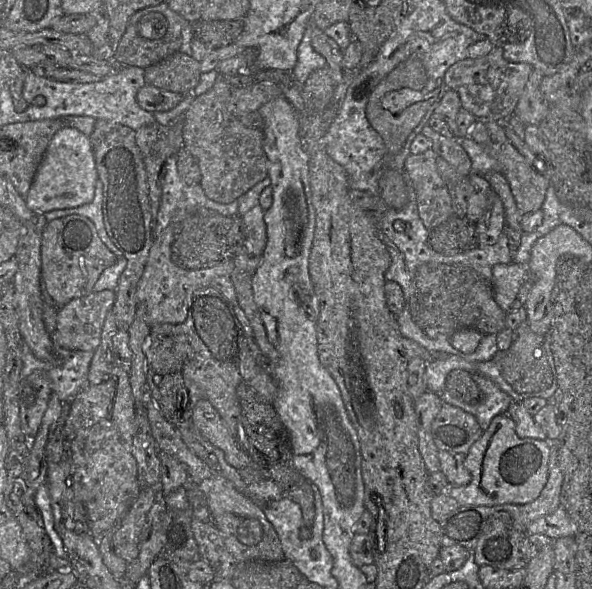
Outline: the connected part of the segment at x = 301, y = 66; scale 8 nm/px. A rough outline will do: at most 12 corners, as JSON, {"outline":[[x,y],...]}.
{"outline":[[310,24],[299,45],[293,76],[305,84],[326,59],[312,46],[313,34],[324,30]]}

